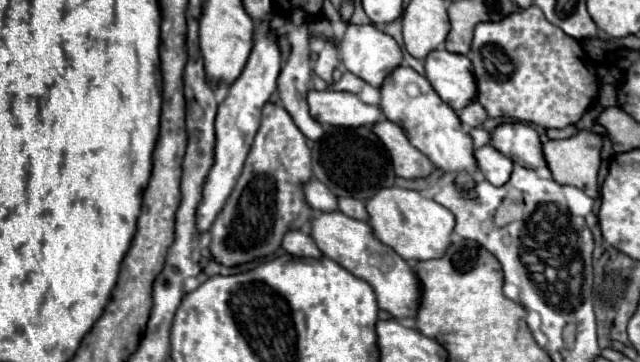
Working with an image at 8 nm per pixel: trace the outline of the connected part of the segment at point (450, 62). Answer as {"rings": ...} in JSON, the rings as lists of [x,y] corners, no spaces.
{"rings":[[[445,48],[433,50],[425,60],[425,76],[441,100],[457,112],[477,98],[475,76],[467,56],[451,54]]]}

